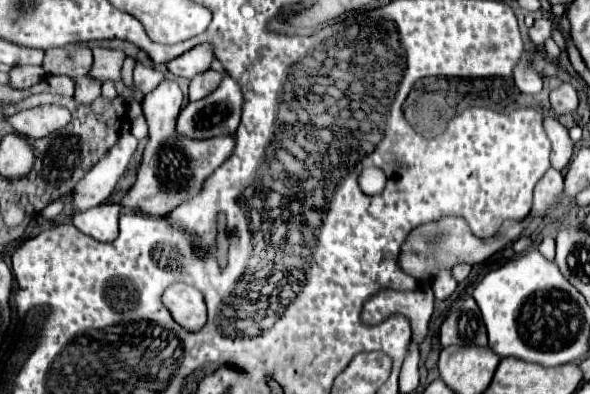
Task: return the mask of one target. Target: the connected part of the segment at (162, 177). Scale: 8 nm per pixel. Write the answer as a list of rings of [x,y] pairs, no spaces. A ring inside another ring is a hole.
[[[165,79],[151,93],[145,95],[141,105],[143,105],[143,115],[149,123],[149,143],[143,153],[137,181],[127,193],[127,197],[121,201],[121,205],[139,207],[149,215],[163,217],[167,215],[167,211],[173,211],[185,199],[197,195],[205,177],[209,177],[233,153],[235,147],[233,137],[213,137],[209,139],[209,143],[201,143],[177,135],[175,123],[181,111],[181,103],[183,103],[183,93],[179,85],[169,79]]]

